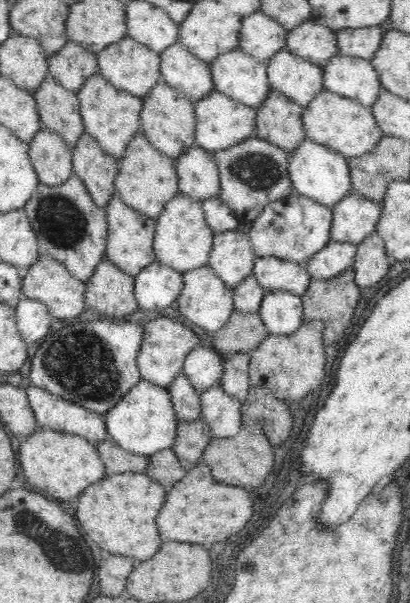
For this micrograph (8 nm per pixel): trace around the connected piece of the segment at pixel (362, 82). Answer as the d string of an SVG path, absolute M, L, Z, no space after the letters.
M338 53L323 64L324 89L370 107L383 87L370 60Z

